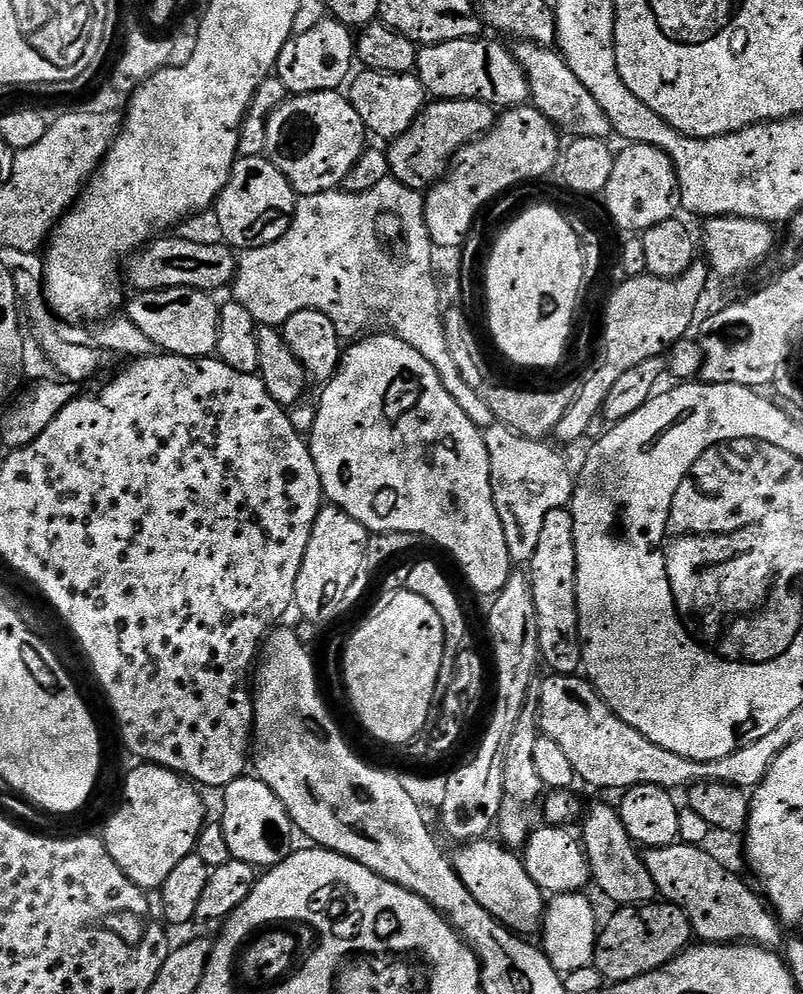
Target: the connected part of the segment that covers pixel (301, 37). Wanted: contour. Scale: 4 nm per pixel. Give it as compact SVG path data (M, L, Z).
M326 18L318 22L314 30L306 30L306 34L294 34L289 38L286 46L282 46L282 54L278 54L274 75L292 96L335 92L341 87L340 83L343 85L353 75L352 60L354 64L353 29L335 18Z

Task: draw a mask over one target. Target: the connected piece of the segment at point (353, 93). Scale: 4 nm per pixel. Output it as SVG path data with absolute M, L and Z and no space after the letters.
M360 70L351 77L347 88L348 100L354 110L358 110L358 118L362 118L365 129L371 135L373 132L381 136L384 142L391 142L401 136L416 121L426 103L424 87L415 74L397 76L394 72Z

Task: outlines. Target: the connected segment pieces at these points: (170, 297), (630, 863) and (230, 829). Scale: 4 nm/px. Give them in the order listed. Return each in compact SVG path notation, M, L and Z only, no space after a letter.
M167 288L161 292L142 292L133 297L126 309L126 315L134 322L134 326L138 326L138 330L142 330L142 334L146 334L146 338L150 338L150 342L156 344L161 353L193 358L208 358L215 353L220 309L209 293L199 292L197 288Z
M596 804L583 817L584 836L582 832L582 843L584 852L588 855L588 866L591 879L606 895L616 902L652 902L657 899L658 893L654 886L654 878L650 878L650 870L646 870L644 857L638 851L637 845L633 844L631 838L626 834L626 826L622 826L620 813L615 807L608 804Z
M255 775L239 776L222 789L224 809L218 816L222 826L222 834L226 834L226 846L230 846L232 859L253 864L257 870L267 870L276 864L281 864L294 850L292 832L294 825L288 816L286 806Z

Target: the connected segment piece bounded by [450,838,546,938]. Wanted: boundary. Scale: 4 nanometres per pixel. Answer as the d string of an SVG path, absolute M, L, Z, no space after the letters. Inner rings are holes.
M492 838L471 840L469 844L459 845L451 853L450 859L456 868L458 878L462 878L462 886L470 890L474 902L482 906L490 915L504 925L505 928L521 937L531 937L531 932L539 933L542 928L542 917L546 907L545 893L526 874L523 859L513 849Z

